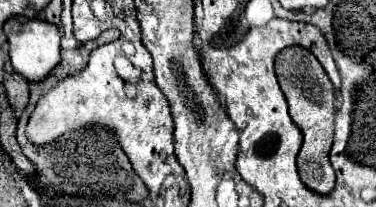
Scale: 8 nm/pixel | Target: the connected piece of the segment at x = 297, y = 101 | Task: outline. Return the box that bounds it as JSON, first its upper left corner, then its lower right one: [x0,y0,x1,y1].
[276,46,336,190]

